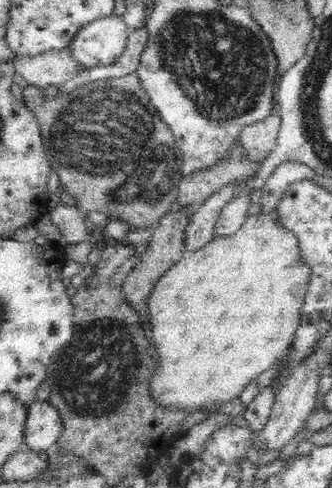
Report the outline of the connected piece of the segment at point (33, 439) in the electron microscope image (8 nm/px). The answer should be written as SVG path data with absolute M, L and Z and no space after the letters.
M37 400L27 409L24 447L45 455L56 447L63 427L58 410Z

